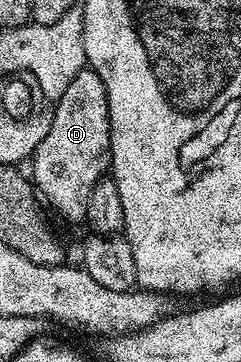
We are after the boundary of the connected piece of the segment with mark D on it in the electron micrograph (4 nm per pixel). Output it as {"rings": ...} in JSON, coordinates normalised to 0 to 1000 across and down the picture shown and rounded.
{"rings":[[[373,185],[328,204],[278,238],[278,249],[232,279],[216,301],[195,381],[162,392],[162,403],[137,417],[129,456],[129,497],[149,528],[178,544],[183,561],[224,575],[270,608],[303,619],[336,619],[361,591],[361,547],[378,547],[378,525],[440,483],[444,445],[456,439],[452,414],[452,285],[444,282],[444,249],[411,215],[411,204]]]}

